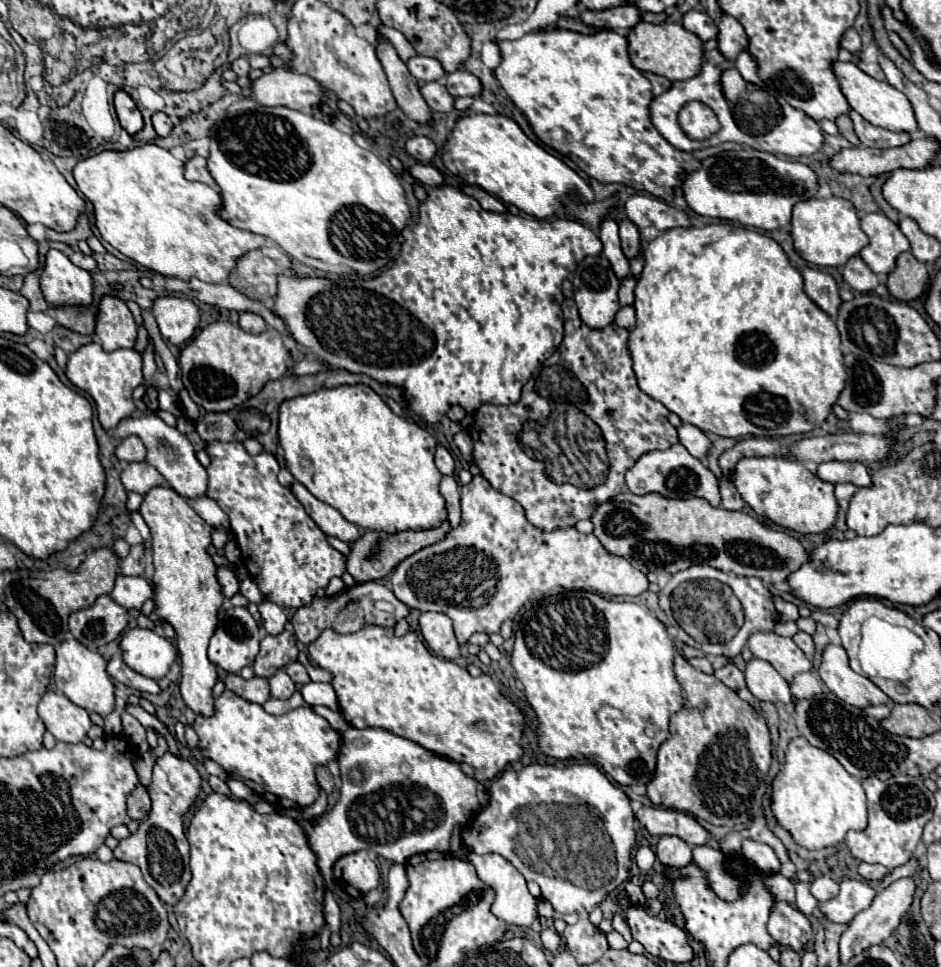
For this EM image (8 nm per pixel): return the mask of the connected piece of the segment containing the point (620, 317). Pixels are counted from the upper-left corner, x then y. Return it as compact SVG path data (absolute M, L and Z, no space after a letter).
M623 306L623 308L617 312L617 316L615 316L615 324L621 326L621 328L631 330L633 324L635 324L635 312L633 312L633 308L631 308L631 306Z

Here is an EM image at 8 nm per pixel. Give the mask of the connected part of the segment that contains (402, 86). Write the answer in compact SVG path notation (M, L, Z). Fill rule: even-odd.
M375 30L375 52L377 58L381 60L391 92L399 104L399 108L417 122L429 122L431 120L431 110L425 104L417 80L413 80L413 76L409 74L405 62L397 56L395 48Z

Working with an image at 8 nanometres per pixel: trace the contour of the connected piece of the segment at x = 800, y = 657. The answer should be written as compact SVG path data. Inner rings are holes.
M753 632L753 636L749 636L747 646L755 658L773 664L775 670L787 682L791 682L795 674L809 672L813 668L807 656L791 638L783 638L775 632Z

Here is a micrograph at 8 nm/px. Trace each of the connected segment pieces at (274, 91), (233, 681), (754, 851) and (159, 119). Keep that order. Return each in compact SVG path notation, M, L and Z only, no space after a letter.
M275 68L249 84L249 100L269 108L287 106L293 110L307 110L325 100L321 92L323 88L313 78L283 68Z
M229 674L225 678L225 686L239 694L241 698L249 700L249 702L255 702L255 704L265 704L271 696L269 696L269 680L267 678L259 678L259 676L253 676L249 680L241 678L239 674Z
M745 840L741 856L745 856L745 860L749 864L757 864L757 870L761 870L761 872L765 872L769 876L773 872L779 872L779 860L777 860L775 852L767 844Z
M155 112L151 120L153 120L153 128L155 128L155 132L157 132L159 136L167 136L167 134L171 132L171 128L173 128L173 122L171 122L169 116L163 114L163 112Z

